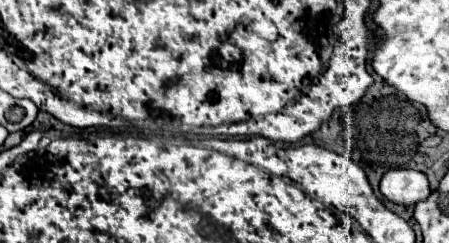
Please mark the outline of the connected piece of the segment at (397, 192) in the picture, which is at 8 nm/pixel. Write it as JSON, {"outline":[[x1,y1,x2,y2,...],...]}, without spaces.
{"outline":[[390,170,380,180,380,192,394,204,414,206,428,198,430,184,428,178,418,170]]}

